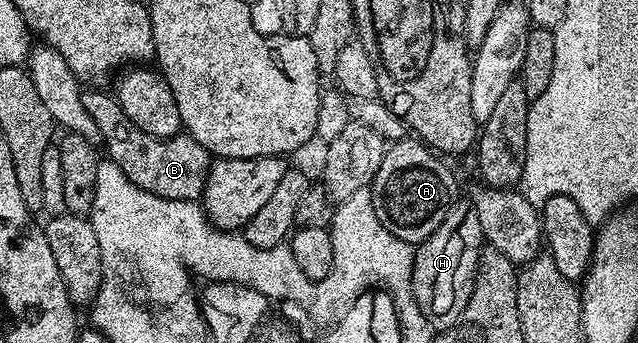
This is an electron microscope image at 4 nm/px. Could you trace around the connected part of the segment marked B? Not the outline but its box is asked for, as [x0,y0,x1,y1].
[81,89,211,201]

